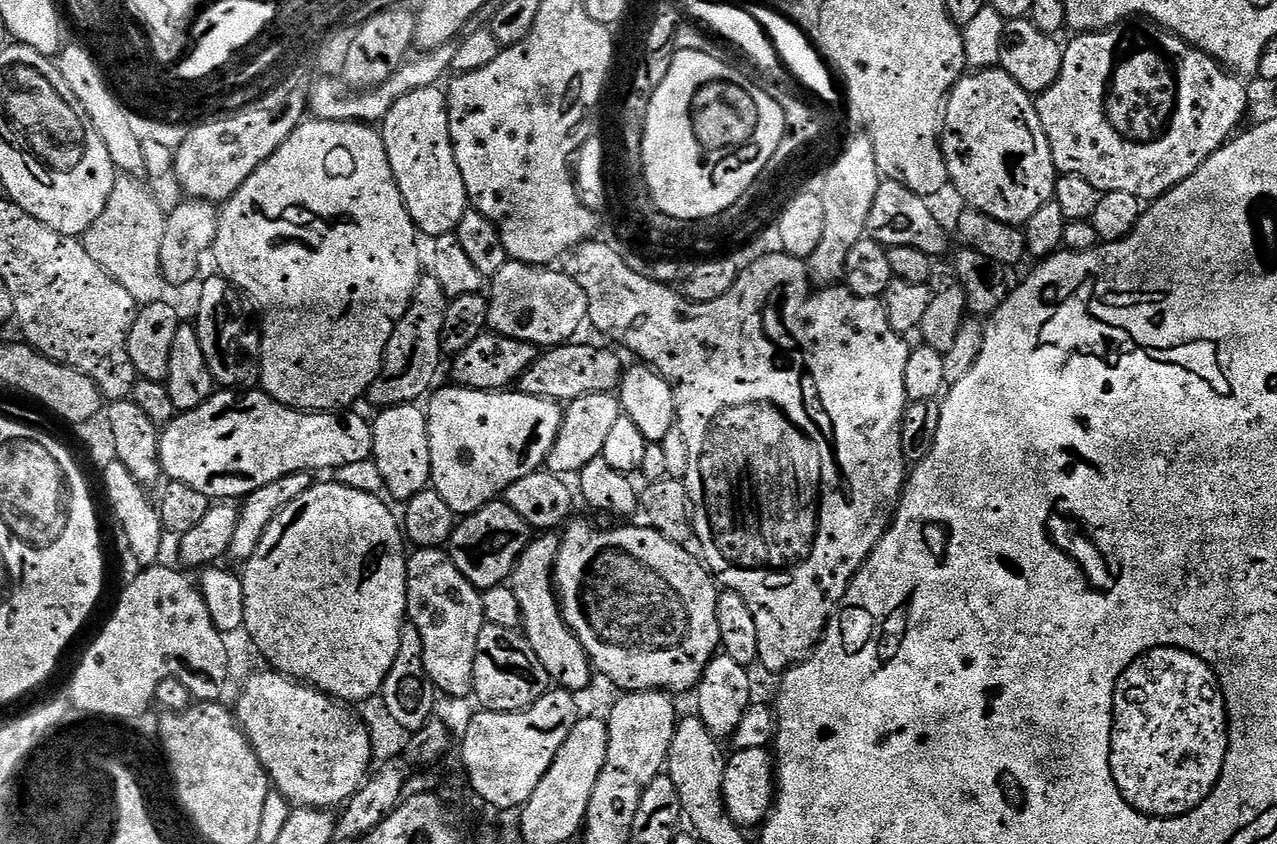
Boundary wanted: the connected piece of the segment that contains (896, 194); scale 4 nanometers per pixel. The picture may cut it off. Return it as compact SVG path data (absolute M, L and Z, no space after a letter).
M881 179L878 198L874 198L874 206L870 208L867 235L888 248L910 246L922 250L928 256L939 258L948 248L948 236L928 204L931 203L925 197L914 194L914 190L902 182Z

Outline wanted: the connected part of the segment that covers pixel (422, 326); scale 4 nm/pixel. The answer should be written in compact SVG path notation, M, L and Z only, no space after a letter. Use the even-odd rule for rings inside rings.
M421 275L412 305L398 322L394 334L390 334L382 370L366 393L366 400L377 404L377 409L393 408L396 404L411 404L427 397L433 391L437 383L436 375L440 372L442 322L449 303L449 297L436 275Z

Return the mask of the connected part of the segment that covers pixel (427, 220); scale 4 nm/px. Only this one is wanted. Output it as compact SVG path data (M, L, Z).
M433 86L402 94L402 98L390 106L390 114L386 114L378 131L390 158L390 170L394 170L398 190L417 229L429 238L453 235L470 205L462 170L458 170L454 158L445 89Z

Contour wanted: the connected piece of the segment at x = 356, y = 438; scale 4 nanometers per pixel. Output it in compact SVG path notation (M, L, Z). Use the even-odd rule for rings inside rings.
M220 390L211 395L204 404L189 412L176 414L168 424L164 425L160 432L160 466L163 475L168 480L186 482L186 486L194 486L194 490L206 494L213 502L236 502L245 496L249 496L254 490L262 490L262 486L270 486L270 482L278 482L278 478L286 478L290 474L299 472L331 473L340 467L348 466L354 462L366 462L372 459L372 447L374 446L374 434L369 417L359 416L356 410L333 410L331 412L302 412L299 408L291 408L282 402L278 402L273 396L269 396L263 390Z

